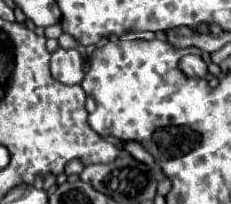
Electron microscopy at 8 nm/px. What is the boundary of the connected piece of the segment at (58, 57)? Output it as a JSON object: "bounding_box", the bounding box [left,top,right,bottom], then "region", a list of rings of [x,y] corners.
{"bounding_box":[50,49,84,85],"region":[[[56,49],[50,59],[52,77],[64,85],[78,85],[84,79],[82,57],[76,49]]]}

